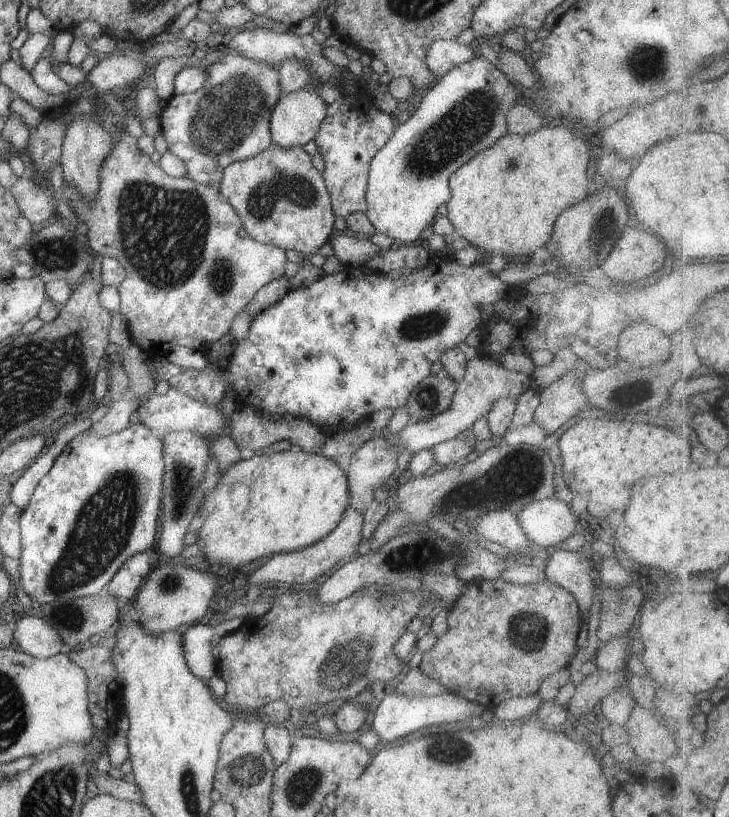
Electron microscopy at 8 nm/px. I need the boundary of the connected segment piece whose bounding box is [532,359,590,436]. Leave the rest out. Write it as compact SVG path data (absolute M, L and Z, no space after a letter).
M582 359L577 360L571 370L539 393L539 404L534 410L532 420L541 424L545 436L555 432L571 416L579 413L581 405L586 405L580 380L589 367Z

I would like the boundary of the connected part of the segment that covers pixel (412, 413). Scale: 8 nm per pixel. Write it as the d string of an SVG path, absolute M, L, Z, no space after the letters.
M429 374L410 390L405 409L411 421L433 418L444 411L456 391L455 380L446 374Z

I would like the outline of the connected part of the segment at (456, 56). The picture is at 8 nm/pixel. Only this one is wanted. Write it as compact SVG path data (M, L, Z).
M437 39L428 46L424 63L434 78L439 78L450 68L475 56L478 56L478 53L470 46L462 46L454 39Z

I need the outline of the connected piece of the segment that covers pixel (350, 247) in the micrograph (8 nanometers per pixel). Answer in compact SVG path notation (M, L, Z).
M334 234L327 240L327 243L331 243L334 255L338 258L341 264L348 267L363 267L366 262L371 260L380 250L385 250L375 246L369 239L357 239L353 236L347 237Z

